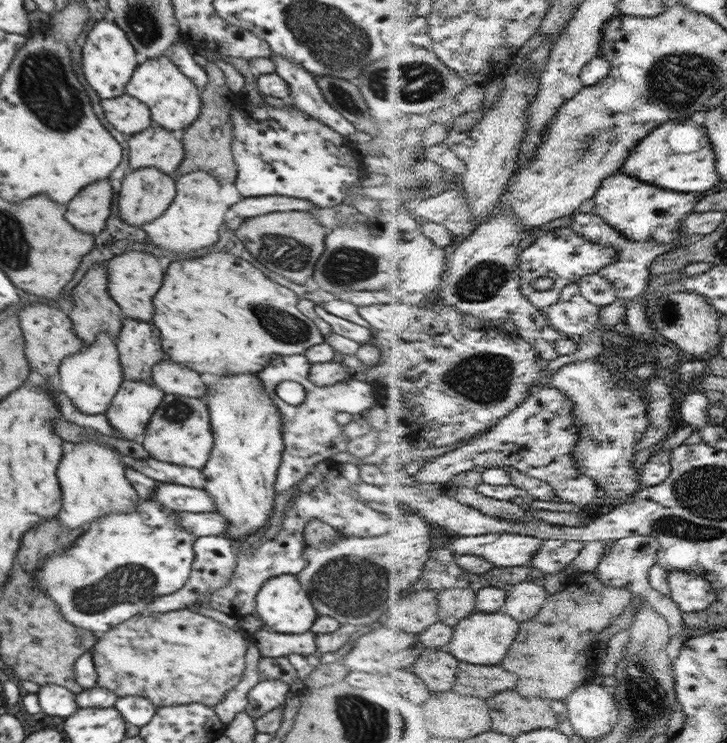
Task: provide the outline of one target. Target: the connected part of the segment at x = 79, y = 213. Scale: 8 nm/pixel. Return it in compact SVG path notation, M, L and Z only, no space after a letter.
M109 178L92 182L68 202L64 218L80 232L98 234L106 226L111 202L112 186Z

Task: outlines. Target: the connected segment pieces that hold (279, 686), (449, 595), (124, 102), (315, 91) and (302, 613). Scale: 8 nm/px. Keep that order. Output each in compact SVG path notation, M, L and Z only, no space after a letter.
M264 679L260 680L247 694L248 704L244 712L256 720L262 715L276 709L286 702L286 694L293 690L278 679Z
M472 588L444 589L439 593L440 614L442 621L453 627L458 626L468 616L478 611L477 598L479 591Z
M128 94L102 100L101 104L108 122L124 134L133 135L154 124L150 108Z
M272 56L271 60L275 63L275 73L290 85L290 97L284 99L287 104L296 105L344 137L357 131L350 121L324 100L316 76L286 57Z
M281 574L268 579L256 594L256 616L263 620L270 630L284 634L300 634L310 631L314 621L319 617L308 592L300 585L295 574Z

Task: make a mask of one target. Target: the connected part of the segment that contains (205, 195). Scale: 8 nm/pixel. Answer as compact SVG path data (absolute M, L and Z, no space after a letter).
M204 170L192 171L175 178L176 196L164 214L141 228L150 236L150 242L166 253L194 254L196 250L210 248L218 242L218 230L224 224L227 205L220 196L220 182Z

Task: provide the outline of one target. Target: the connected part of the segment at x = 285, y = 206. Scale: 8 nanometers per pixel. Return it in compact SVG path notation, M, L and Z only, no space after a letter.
M288 196L243 197L231 207L240 218L254 218L260 214L272 212L307 211L315 205L310 200L290 198Z

